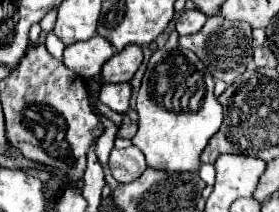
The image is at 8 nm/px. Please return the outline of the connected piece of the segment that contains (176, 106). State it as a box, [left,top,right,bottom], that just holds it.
[132,47,224,171]

